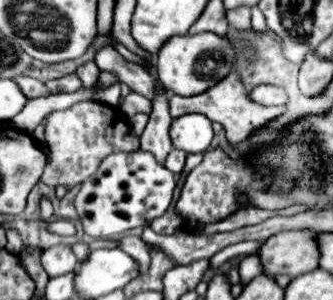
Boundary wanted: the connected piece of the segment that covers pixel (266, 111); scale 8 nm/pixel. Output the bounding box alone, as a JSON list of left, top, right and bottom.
[169,71,283,143]

